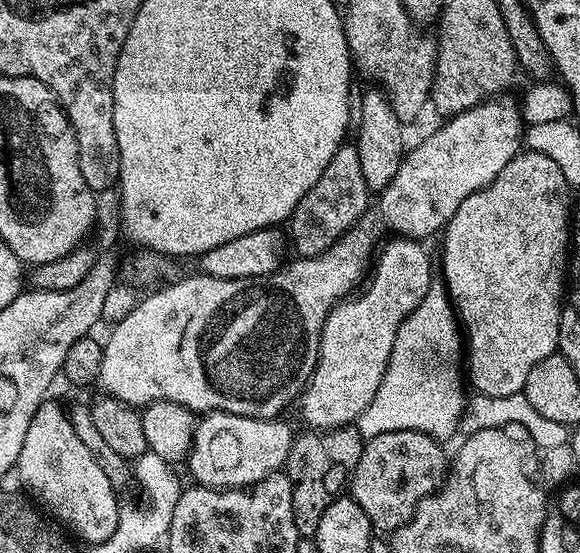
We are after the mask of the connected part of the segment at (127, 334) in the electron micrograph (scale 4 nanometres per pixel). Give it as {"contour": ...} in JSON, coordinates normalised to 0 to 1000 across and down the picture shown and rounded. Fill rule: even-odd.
{"contour":[[[876,172],[831,183],[803,201],[778,206],[767,219],[772,219],[767,226],[755,228],[740,248],[728,250],[712,269],[709,264],[702,271],[697,291],[686,302],[686,316],[679,316],[660,349],[653,351],[650,363],[655,365],[650,371],[647,365],[645,383],[629,385],[605,414],[593,420],[591,429],[555,454],[555,461],[512,463],[510,472],[498,470],[466,497],[431,505],[376,505],[350,497],[317,501],[257,537],[243,535],[222,568],[191,590],[193,604],[186,617],[178,618],[171,702],[179,702],[174,705],[184,716],[236,736],[257,732],[260,725],[291,725],[340,750],[402,747],[460,761],[481,756],[488,749],[483,745],[516,720],[538,684],[548,649],[552,600],[566,564],[595,542],[636,492],[652,450],[648,420],[655,407],[684,429],[733,432],[750,421],[753,427],[783,382],[797,374],[797,365],[810,360],[817,345],[843,335],[859,309],[866,309],[866,302],[872,302],[872,295],[898,275],[897,192],[888,181],[883,184]]]}

